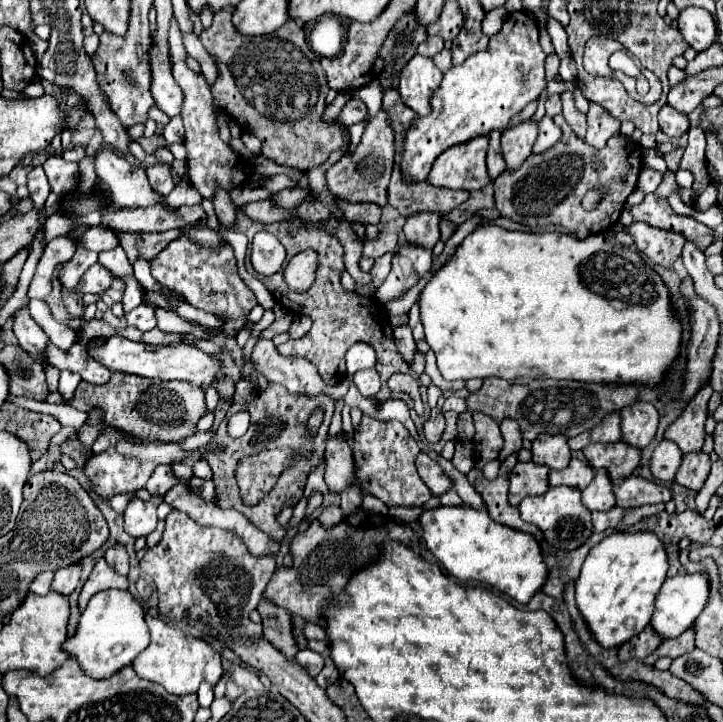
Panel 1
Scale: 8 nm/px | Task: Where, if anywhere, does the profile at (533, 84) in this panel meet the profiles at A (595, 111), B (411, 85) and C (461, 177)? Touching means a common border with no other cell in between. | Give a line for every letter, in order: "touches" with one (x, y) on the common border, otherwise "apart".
A: apart
B: touches (432, 98)
C: touches (452, 146)

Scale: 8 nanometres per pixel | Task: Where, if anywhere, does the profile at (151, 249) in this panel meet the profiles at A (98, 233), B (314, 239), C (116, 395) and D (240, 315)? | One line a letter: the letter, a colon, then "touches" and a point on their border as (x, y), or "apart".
A: touches (117, 236)
B: apart
C: apart
D: touches (164, 248)

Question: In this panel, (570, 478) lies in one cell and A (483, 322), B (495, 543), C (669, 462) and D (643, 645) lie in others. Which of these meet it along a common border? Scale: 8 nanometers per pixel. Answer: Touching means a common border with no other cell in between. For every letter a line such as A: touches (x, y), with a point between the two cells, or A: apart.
A: apart
B: apart
C: apart
D: apart

